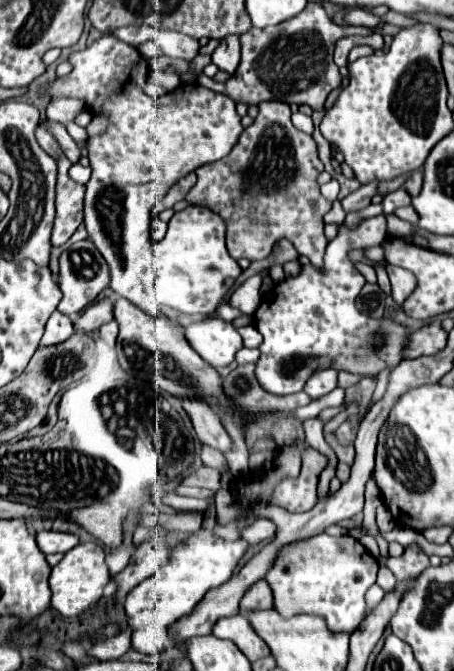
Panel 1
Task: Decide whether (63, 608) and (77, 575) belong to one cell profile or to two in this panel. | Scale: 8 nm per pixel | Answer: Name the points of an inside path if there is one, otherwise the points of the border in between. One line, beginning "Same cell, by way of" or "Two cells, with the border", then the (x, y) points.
Same cell, by way of (64, 603)

